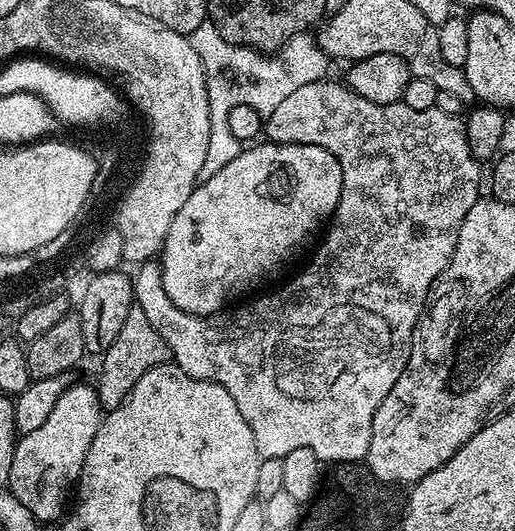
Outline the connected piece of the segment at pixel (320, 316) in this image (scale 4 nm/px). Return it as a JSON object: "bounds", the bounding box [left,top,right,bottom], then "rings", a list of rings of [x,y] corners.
{"bounds":[132,82,484,464],"rings":[[[330,82],[303,85],[301,89],[294,90],[290,96],[284,97],[284,101],[276,105],[276,109],[269,111],[264,119],[264,135],[269,142],[320,145],[320,149],[328,149],[328,153],[332,153],[332,157],[340,161],[342,192],[338,207],[325,228],[326,236],[324,236],[325,231],[321,236],[322,244],[315,249],[310,264],[299,275],[292,276],[283,287],[278,287],[267,295],[259,294],[254,297],[259,299],[251,298],[246,301],[251,303],[243,302],[238,305],[243,307],[235,306],[230,309],[235,311],[227,310],[216,315],[189,315],[184,313],[184,309],[176,309],[176,305],[172,305],[172,301],[168,299],[168,293],[164,293],[162,269],[157,262],[141,264],[135,270],[138,272],[133,272],[132,275],[135,304],[140,309],[144,309],[144,317],[148,317],[152,329],[156,329],[160,337],[164,337],[170,350],[170,359],[177,363],[180,369],[184,369],[184,373],[197,379],[212,381],[216,385],[224,385],[224,389],[228,389],[232,401],[236,401],[236,409],[240,409],[244,421],[248,421],[248,429],[252,429],[252,437],[256,437],[256,449],[262,459],[282,459],[288,453],[292,453],[292,449],[312,449],[312,453],[316,453],[318,459],[327,463],[357,464],[365,460],[368,445],[372,441],[372,421],[376,417],[376,409],[380,409],[384,397],[392,393],[392,385],[400,381],[400,373],[404,373],[408,365],[410,339],[414,336],[414,326],[426,309],[434,284],[452,261],[452,253],[460,237],[460,225],[464,225],[464,217],[468,217],[468,209],[472,209],[472,205],[476,205],[476,201],[480,198],[481,191],[478,190],[481,187],[483,190],[484,187],[483,168],[478,160],[472,157],[472,149],[468,149],[466,125],[459,116],[442,113],[436,107],[423,111],[420,109],[406,111],[408,105],[401,101],[376,105],[372,101],[364,101],[364,97],[360,97],[341,82],[338,82],[339,84]]]}

